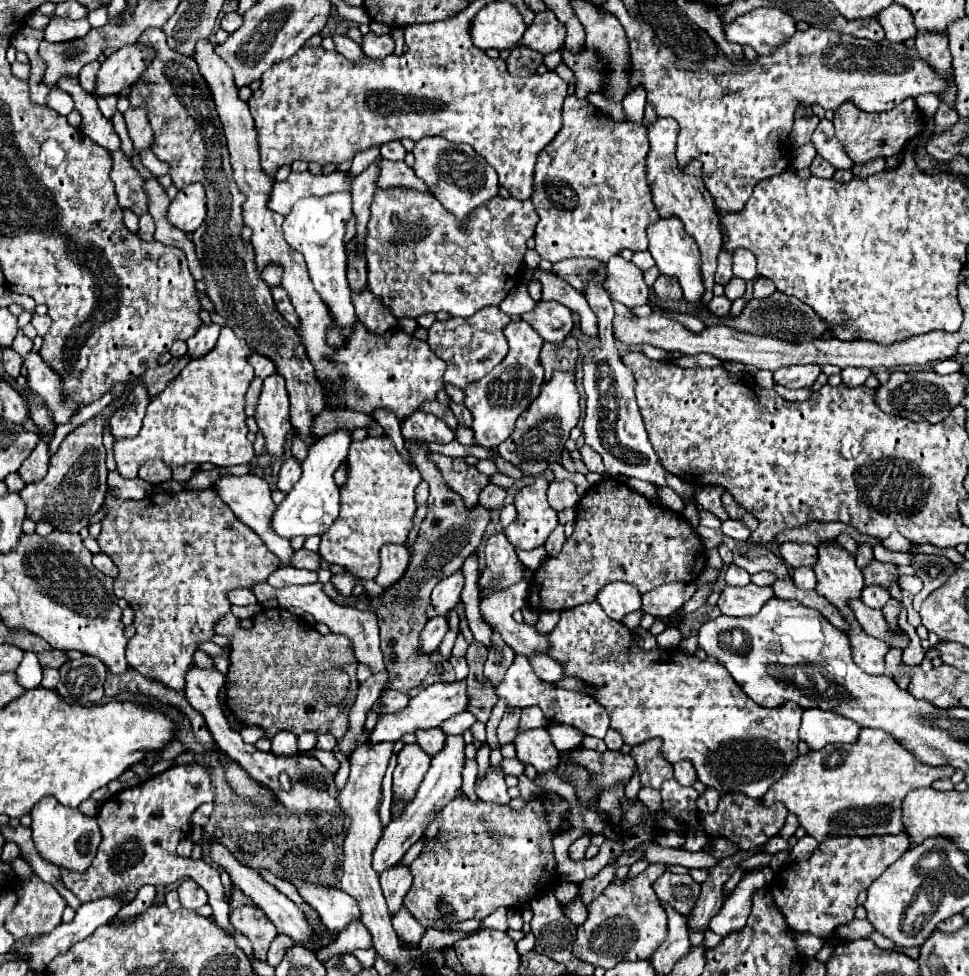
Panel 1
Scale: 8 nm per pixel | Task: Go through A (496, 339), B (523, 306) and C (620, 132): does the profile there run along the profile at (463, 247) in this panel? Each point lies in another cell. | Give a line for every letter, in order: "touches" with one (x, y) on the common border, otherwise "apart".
A: touches (474, 313)
B: touches (508, 293)
C: touches (537, 214)

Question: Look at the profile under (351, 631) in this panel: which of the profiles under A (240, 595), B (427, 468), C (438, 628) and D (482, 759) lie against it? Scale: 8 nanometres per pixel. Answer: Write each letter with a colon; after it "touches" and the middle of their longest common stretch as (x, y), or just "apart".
A: touches (254, 594)
B: touches (379, 639)
C: apart
D: apart

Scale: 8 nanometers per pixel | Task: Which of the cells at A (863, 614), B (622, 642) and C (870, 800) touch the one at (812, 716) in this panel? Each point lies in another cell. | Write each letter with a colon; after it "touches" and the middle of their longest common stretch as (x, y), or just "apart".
A: apart
B: touches (800, 724)
C: touches (838, 743)

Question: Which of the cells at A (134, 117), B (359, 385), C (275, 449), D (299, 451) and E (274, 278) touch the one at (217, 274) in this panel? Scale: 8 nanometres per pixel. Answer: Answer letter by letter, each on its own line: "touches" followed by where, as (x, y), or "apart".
A: touches (147, 120)
B: touches (225, 138)
C: touches (288, 397)
D: touches (302, 440)
E: touches (264, 281)

